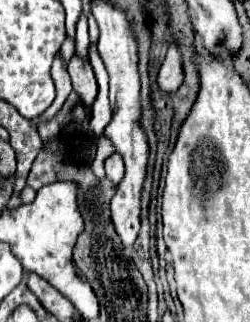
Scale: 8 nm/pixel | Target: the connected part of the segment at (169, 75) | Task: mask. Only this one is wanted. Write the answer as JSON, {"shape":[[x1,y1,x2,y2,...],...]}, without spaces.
{"shape":[[175,44,169,46,169,52,167,52,167,58,165,62,161,64,161,70,159,70,159,78,157,78,159,86,163,92,167,94,173,94,181,82,183,82,183,64,181,64,181,54,177,50]]}

